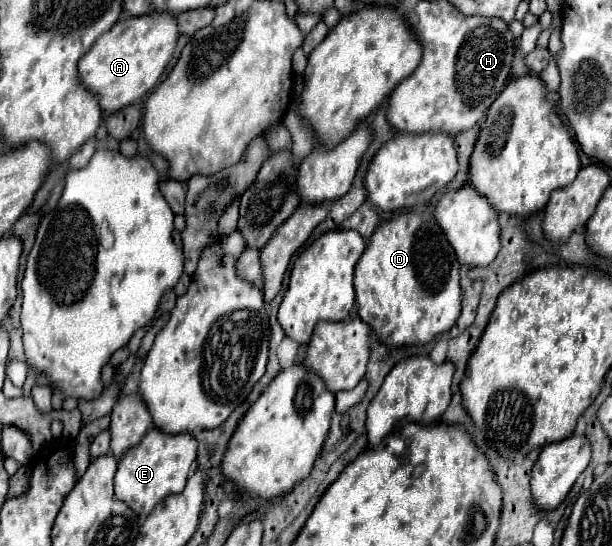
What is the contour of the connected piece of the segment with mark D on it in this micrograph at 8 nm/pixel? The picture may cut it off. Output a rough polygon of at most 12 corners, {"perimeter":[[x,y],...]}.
{"perimeter":[[435,218],[385,220],[355,268],[385,346],[427,344],[461,312]]}

